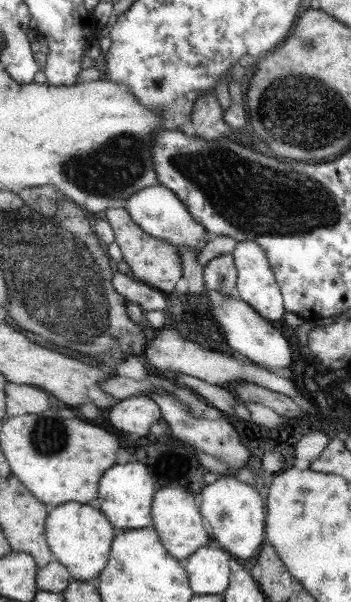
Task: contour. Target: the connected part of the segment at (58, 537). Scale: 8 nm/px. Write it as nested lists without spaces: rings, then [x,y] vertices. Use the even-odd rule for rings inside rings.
[[[61,504],[52,506],[45,523],[45,536],[57,562],[65,565],[75,581],[95,582],[111,555],[111,544],[116,530],[105,515],[90,504]]]

